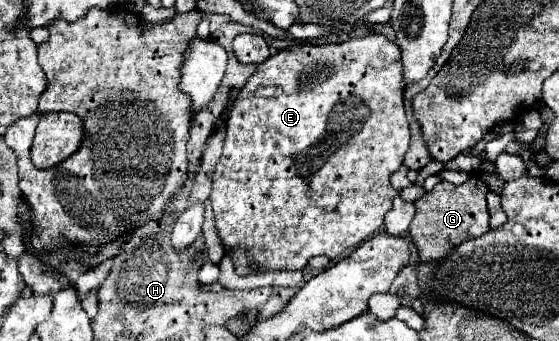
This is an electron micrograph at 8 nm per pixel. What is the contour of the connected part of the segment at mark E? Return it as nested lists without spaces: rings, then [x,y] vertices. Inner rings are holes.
[[[372,34],[366,38],[346,40],[340,44],[302,44],[290,46],[280,50],[278,54],[270,56],[262,64],[256,66],[256,72],[248,78],[246,86],[234,100],[228,120],[226,120],[226,140],[222,148],[222,158],[214,172],[214,186],[212,186],[212,208],[216,216],[216,228],[224,242],[226,252],[234,258],[238,272],[250,274],[250,264],[256,264],[258,270],[296,270],[306,268],[308,260],[314,256],[328,256],[336,258],[348,248],[356,248],[368,238],[376,236],[384,224],[384,216],[392,210],[392,200],[398,196],[398,190],[390,186],[390,176],[402,166],[404,154],[410,142],[410,128],[404,118],[404,98],[402,98],[402,62],[400,62],[400,48],[390,42],[382,34]]]

